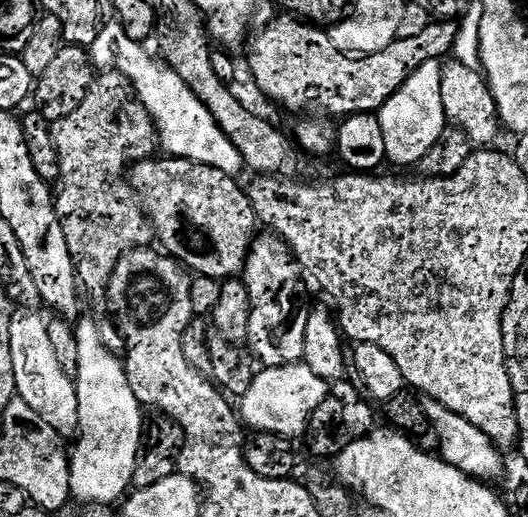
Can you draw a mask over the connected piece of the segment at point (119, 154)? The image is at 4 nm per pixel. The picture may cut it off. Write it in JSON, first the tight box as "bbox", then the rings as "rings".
{"bbox":[50,69,161,300],"rings":[[[114,69],[96,74],[85,101],[81,101],[81,105],[73,109],[69,117],[54,120],[50,127],[51,139],[55,142],[56,153],[59,154],[59,187],[57,183],[55,212],[59,214],[61,225],[65,229],[65,241],[75,262],[75,273],[79,276],[80,284],[86,290],[87,287],[91,290],[93,298],[102,300],[105,292],[112,286],[111,274],[121,257],[125,257],[130,251],[152,246],[151,221],[125,176],[132,165],[156,154],[161,143],[159,133],[130,81]]]}

